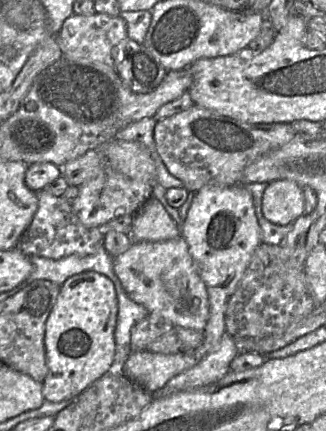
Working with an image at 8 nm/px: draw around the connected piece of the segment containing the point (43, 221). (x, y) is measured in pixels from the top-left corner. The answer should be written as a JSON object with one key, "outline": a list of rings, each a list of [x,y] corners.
{"outline":[[[39,191],[37,211],[24,233],[19,238],[16,249],[27,257],[38,256],[49,259],[61,259],[70,255],[88,256],[104,245],[104,231],[100,227],[85,227],[72,205],[63,197],[56,197],[49,192]]]}

